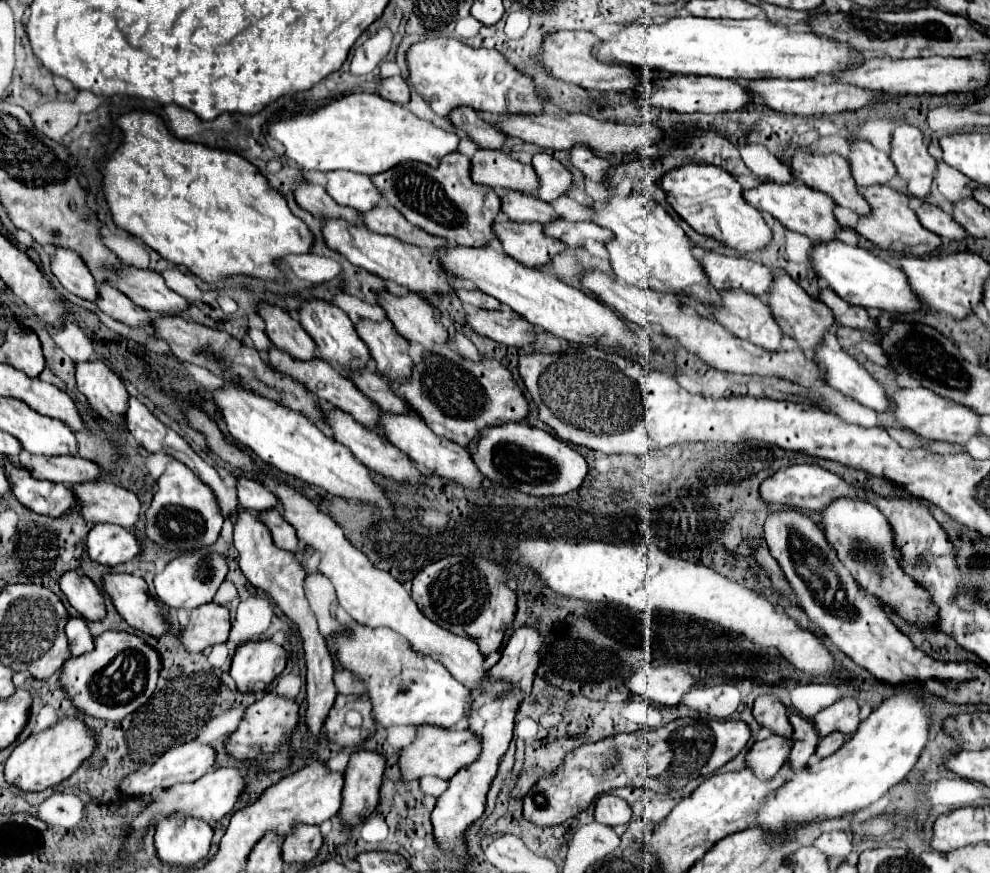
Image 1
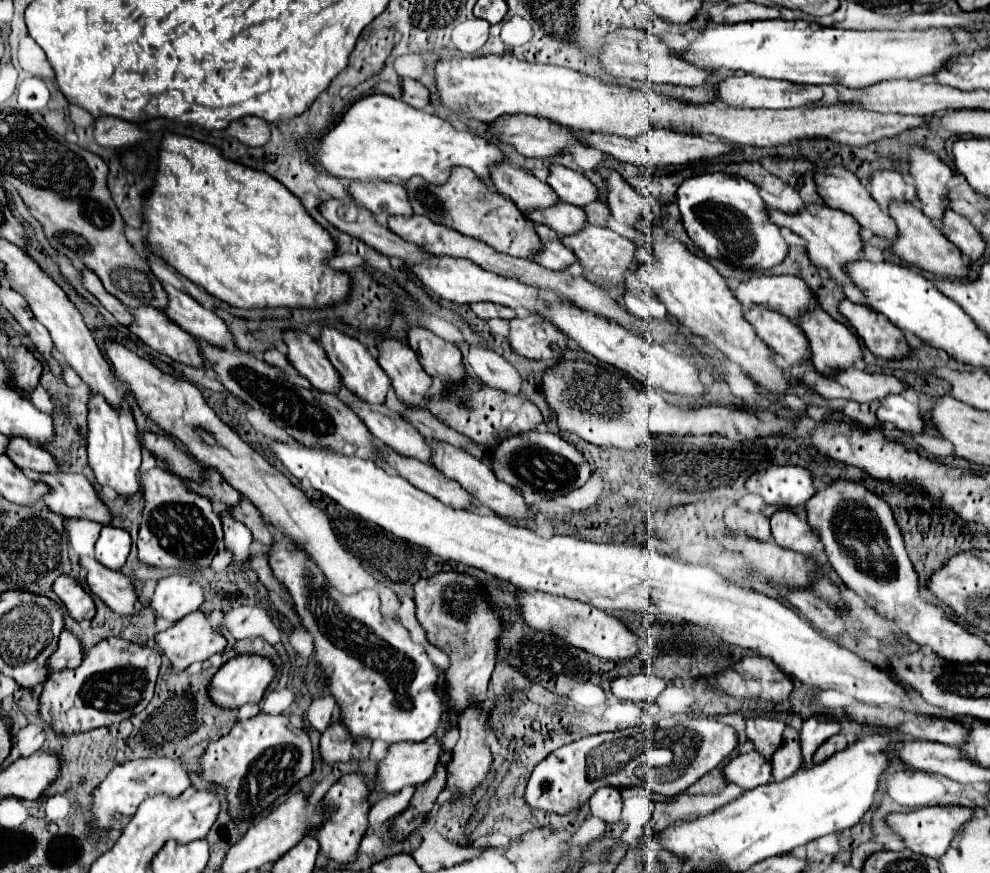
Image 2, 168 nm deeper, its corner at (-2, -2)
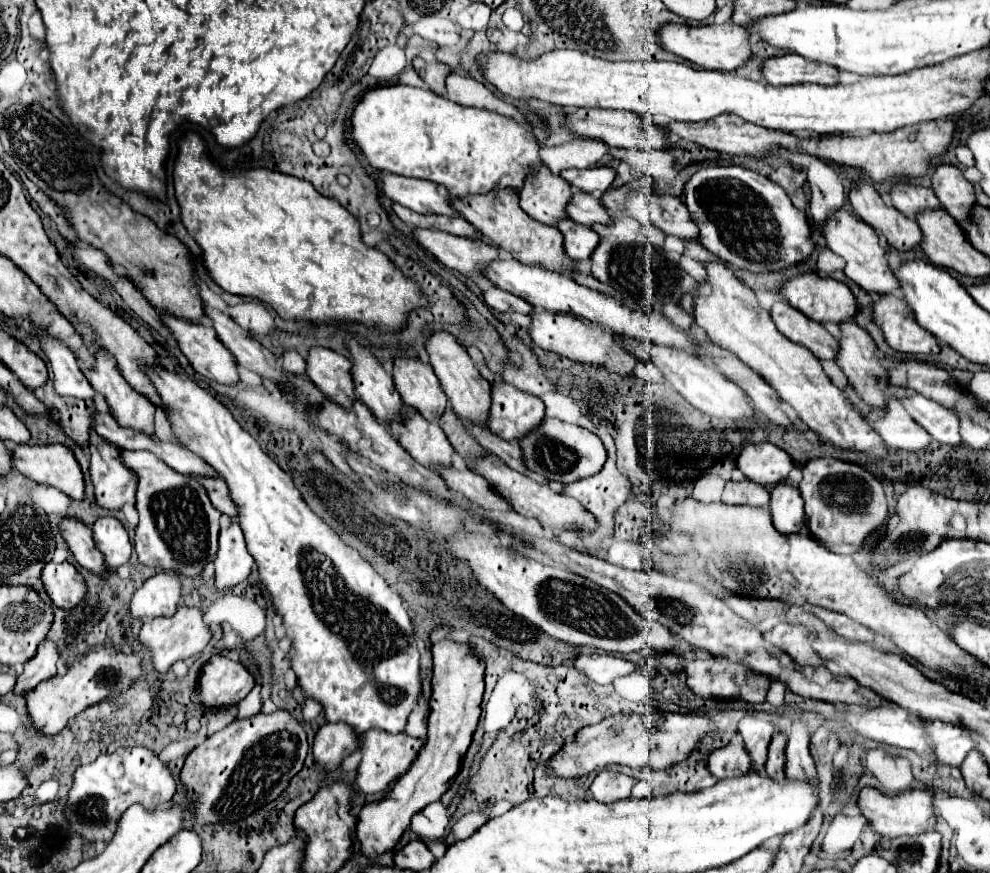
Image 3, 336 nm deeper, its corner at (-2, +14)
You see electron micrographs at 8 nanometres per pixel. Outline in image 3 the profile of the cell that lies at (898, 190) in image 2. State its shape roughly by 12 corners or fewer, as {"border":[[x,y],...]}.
{"border":[[911,184],[891,190],[895,208],[911,220],[941,208],[931,188]]}

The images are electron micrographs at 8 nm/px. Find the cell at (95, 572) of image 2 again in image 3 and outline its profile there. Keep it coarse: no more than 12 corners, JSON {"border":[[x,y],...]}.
{"border":[[77,518],[59,524],[75,560],[103,576],[105,560],[93,544],[91,528]]}

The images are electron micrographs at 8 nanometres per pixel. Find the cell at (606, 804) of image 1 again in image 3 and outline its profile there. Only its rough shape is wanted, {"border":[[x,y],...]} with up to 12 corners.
{"border":[[601,770],[591,792],[597,802],[615,802],[631,796],[637,780]]}

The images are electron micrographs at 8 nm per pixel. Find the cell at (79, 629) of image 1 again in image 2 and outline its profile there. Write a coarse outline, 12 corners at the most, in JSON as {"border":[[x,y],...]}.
{"border":[[63,630],[51,672],[77,668],[85,658],[81,640]]}

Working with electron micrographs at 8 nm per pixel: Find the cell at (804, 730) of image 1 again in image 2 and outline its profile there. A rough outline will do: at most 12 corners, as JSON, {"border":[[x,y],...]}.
{"border":[[787,724],[773,754],[773,778],[785,780],[803,766],[799,732]]}

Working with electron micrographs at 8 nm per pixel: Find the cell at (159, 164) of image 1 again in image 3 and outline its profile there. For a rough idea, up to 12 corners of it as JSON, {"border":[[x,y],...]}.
{"border":[[179,144],[225,292],[387,334],[429,304],[311,182]]}

